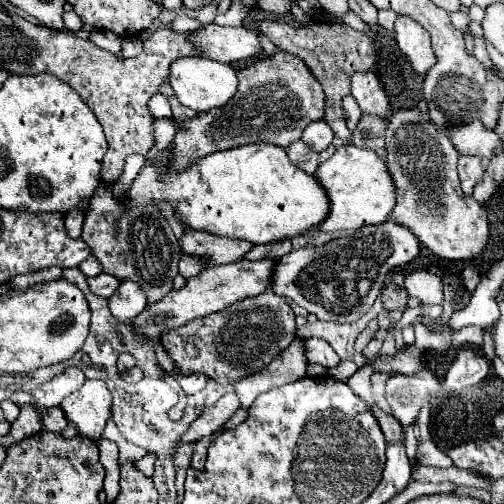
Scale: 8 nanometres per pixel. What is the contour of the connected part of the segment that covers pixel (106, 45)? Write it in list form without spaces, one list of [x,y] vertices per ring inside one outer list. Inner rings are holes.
[[[92,30],[92,32],[90,32],[90,40],[92,40],[94,44],[100,44],[100,48],[110,50],[110,52],[114,52],[114,54],[120,52],[122,38],[116,36],[116,34],[112,34],[112,32],[108,32],[108,30]]]

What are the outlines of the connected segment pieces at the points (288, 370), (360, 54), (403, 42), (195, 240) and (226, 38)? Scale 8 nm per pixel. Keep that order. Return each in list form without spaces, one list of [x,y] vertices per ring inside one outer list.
[[[296,336],[296,340],[278,356],[274,358],[268,368],[246,376],[234,384],[234,390],[242,402],[242,406],[250,408],[258,394],[290,384],[294,380],[302,380],[306,376],[306,354],[304,354],[304,338]]]
[[[262,20],[260,24],[262,34],[266,34],[280,50],[300,56],[318,78],[324,88],[324,104],[326,104],[326,122],[334,130],[336,136],[350,140],[350,130],[346,128],[344,112],[342,112],[342,98],[350,92],[350,74],[360,70],[366,72],[376,62],[376,48],[372,38],[366,32],[348,28],[344,24],[310,24],[310,26],[290,26],[278,20]]]
[[[410,16],[396,18],[396,42],[418,74],[426,74],[436,64],[430,34]]]
[[[184,228],[184,234],[180,236],[180,248],[182,254],[196,256],[206,262],[206,266],[214,264],[230,264],[230,262],[240,262],[244,260],[246,252],[254,248],[248,240],[230,240],[230,238],[220,238],[210,232],[202,230],[190,230]]]
[[[206,24],[198,32],[194,32],[192,40],[194,44],[198,44],[206,58],[218,62],[236,62],[262,54],[258,36],[260,36],[258,30],[244,26],[222,28],[216,24]]]

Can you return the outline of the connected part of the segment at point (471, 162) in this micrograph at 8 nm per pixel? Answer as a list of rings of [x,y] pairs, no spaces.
[[[460,156],[460,162],[458,162],[458,176],[460,176],[462,192],[464,192],[466,196],[472,196],[474,184],[480,182],[482,176],[484,176],[484,168],[482,168],[478,156]]]

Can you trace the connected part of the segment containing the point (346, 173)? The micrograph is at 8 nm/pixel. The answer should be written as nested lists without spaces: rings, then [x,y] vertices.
[[[354,144],[338,146],[334,156],[318,166],[316,176],[330,196],[330,214],[320,224],[324,232],[354,232],[368,224],[384,224],[396,204],[394,180],[386,168],[386,160],[368,148]]]

